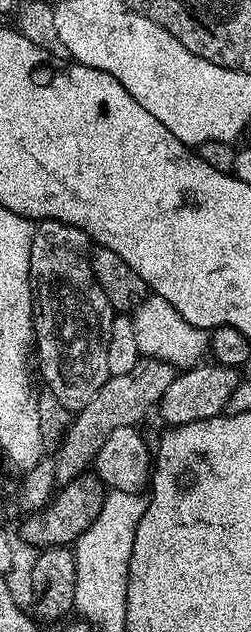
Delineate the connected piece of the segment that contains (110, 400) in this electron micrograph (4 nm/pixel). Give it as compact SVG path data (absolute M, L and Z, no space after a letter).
M159 359L139 361L128 373L111 375L110 380L100 385L98 392L73 416L70 428L62 445L56 450L56 484L61 485L72 481L83 474L91 466L100 445L108 441L112 429L117 427L138 427L146 414L157 408L158 402L164 397L164 389L172 385L176 371L170 364Z

